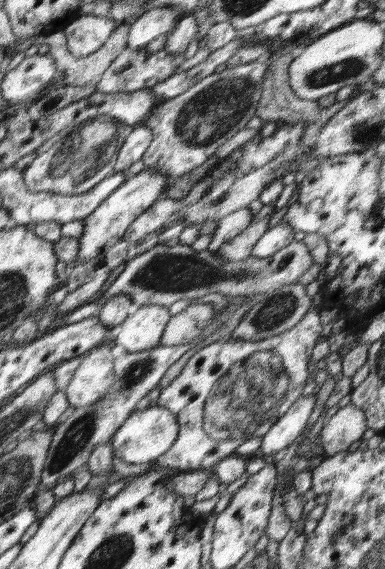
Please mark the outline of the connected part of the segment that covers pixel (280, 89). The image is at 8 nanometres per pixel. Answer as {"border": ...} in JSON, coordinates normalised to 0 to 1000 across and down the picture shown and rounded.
{"border":[[[714,91],[688,100],[701,105],[701,120],[691,123],[688,144],[681,148],[681,169],[670,186],[670,204],[678,209],[694,213],[738,213],[740,218],[766,218],[769,214],[787,214],[795,221],[792,236],[779,246],[777,258],[805,258],[831,225],[844,221],[849,214],[881,195],[894,190],[904,179],[870,179],[865,186],[855,190],[834,188],[823,178],[790,178],[782,172],[771,172],[761,156],[748,146],[748,120],[753,109],[766,102],[766,93],[751,91]]]}

